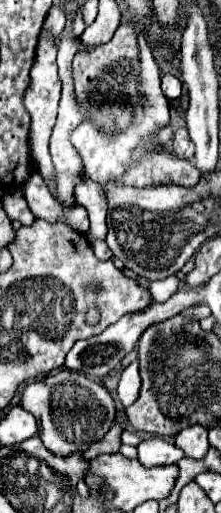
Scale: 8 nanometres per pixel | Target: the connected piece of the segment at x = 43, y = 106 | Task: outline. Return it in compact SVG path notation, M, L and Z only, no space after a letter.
M46 30L40 36L38 48L36 48L36 58L34 58L34 66L30 70L30 88L24 94L24 108L28 110L30 118L32 118L32 126L30 126L30 154L38 164L38 172L42 174L44 180L48 180L50 184L56 180L56 172L54 172L54 164L48 152L48 140L50 140L50 132L56 120L56 112L58 112L58 102L60 102L60 76L58 76L58 66L56 66L56 40L54 36Z

